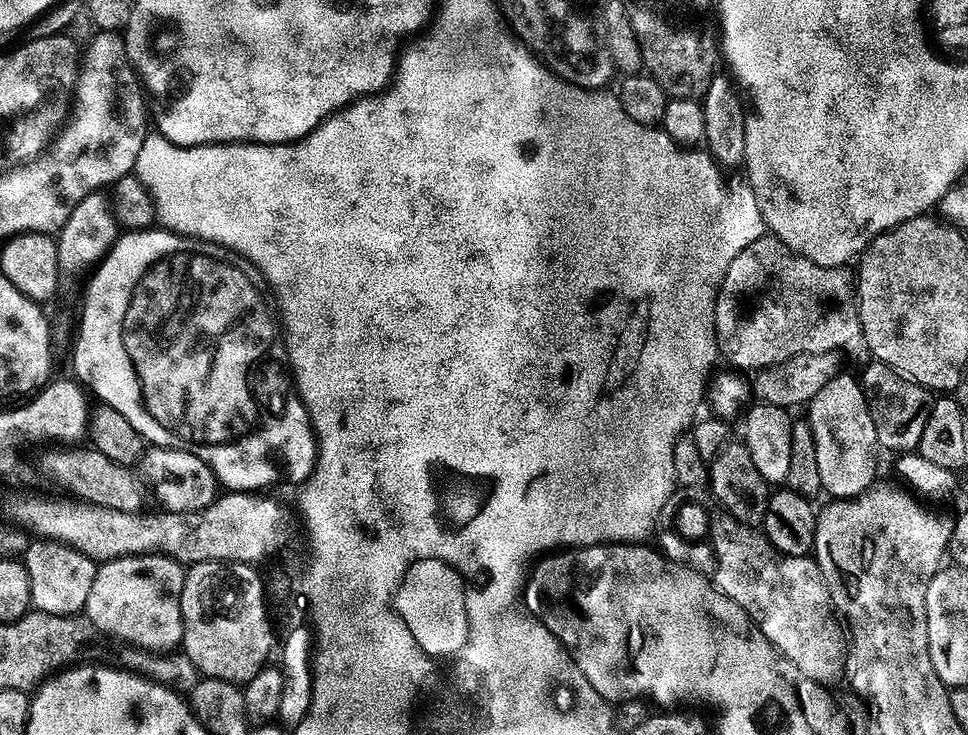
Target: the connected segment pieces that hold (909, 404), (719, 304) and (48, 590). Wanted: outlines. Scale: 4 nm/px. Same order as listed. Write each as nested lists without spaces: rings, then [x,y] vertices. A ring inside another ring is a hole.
[[[868,362],[864,373],[859,373],[858,379],[868,403],[870,418],[874,418],[877,445],[881,449],[889,448],[895,454],[908,454],[919,449],[922,430],[926,430],[926,422],[934,403],[928,389],[911,384],[909,380],[879,362]]]
[[[765,234],[754,242],[750,242],[750,246],[746,246],[746,250],[742,250],[742,254],[738,254],[738,258],[734,258],[734,262],[730,262],[730,270],[726,270],[726,278],[720,284],[720,290],[716,294],[716,313],[714,314],[716,347],[723,362],[725,360],[728,363],[725,365],[731,366],[741,373],[752,374],[762,368],[772,368],[776,364],[784,364],[787,360],[793,360],[795,356],[810,356],[827,352],[839,353],[840,348],[846,347],[847,344],[852,344],[855,340],[857,343],[860,317],[854,314],[854,288],[850,283],[849,273],[848,276],[846,273],[844,268],[823,268],[810,262],[810,258],[802,258],[797,252],[790,250],[790,246],[786,246],[786,242],[782,242],[771,234]]]
[[[33,539],[22,557],[26,574],[30,574],[32,608],[37,612],[59,616],[75,616],[83,613],[86,598],[90,598],[90,586],[94,582],[97,561],[91,556],[82,554],[77,548],[61,544],[59,540],[43,539]]]

